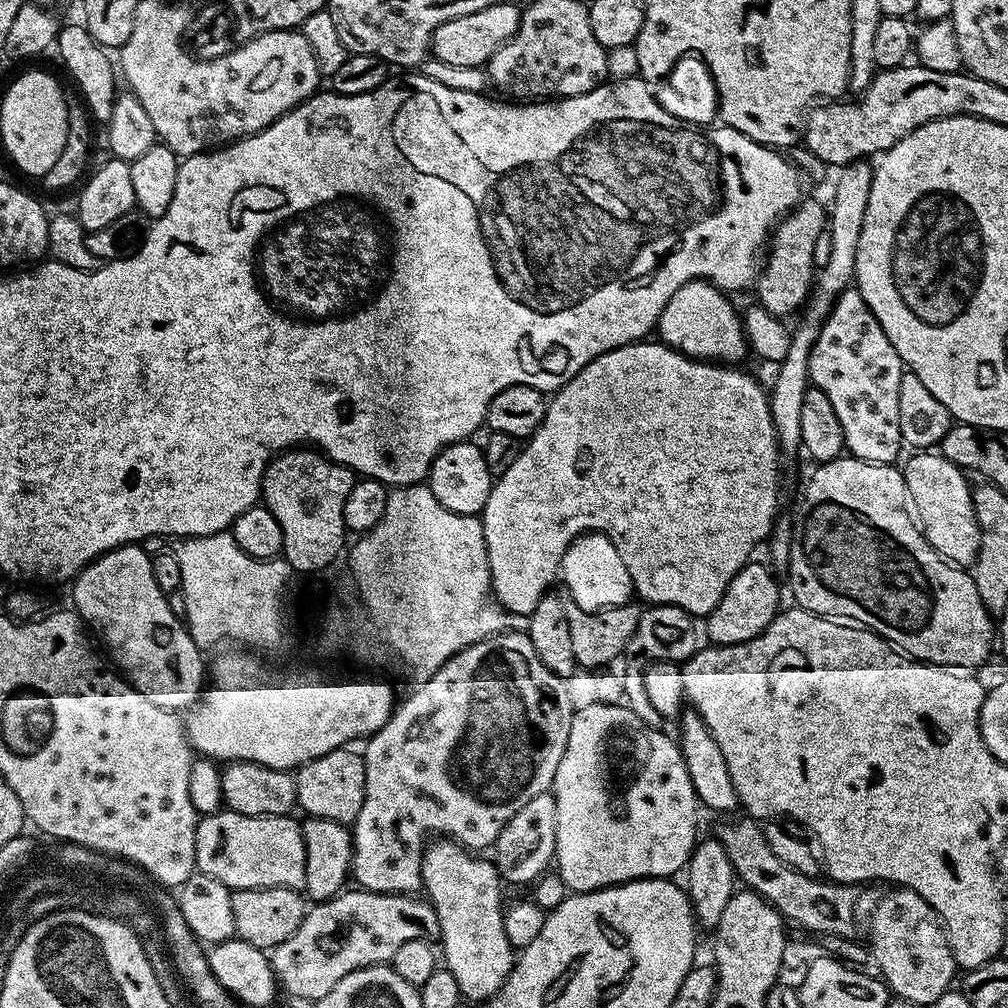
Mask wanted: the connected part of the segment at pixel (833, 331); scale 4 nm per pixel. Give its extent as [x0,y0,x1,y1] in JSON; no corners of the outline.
[808,290,905,464]

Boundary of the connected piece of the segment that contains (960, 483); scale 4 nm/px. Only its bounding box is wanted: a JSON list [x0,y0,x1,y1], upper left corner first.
[902,450,980,566]

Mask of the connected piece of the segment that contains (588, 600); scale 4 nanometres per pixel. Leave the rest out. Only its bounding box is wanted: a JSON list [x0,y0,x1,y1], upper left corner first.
[560,532,635,612]

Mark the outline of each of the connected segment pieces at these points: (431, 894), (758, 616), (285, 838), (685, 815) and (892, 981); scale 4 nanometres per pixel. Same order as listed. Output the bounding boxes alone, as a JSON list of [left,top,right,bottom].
[[420,839,514,1002],[706,562,781,645],[196,810,306,889],[550,702,698,893],[868,887,958,1006]]

